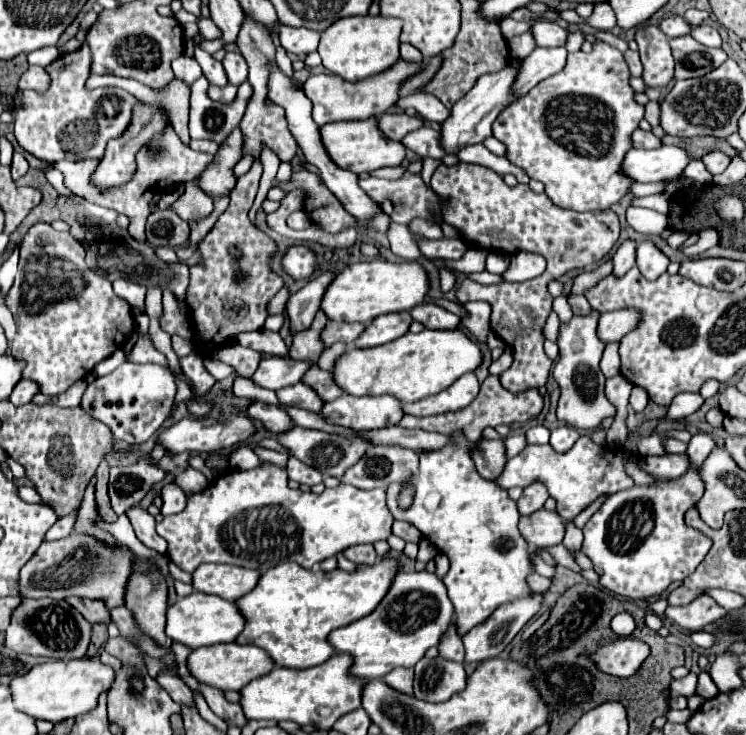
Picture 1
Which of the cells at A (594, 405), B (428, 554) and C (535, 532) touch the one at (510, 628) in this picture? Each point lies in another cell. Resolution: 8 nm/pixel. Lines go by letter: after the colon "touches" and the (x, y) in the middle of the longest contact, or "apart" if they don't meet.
A: apart
B: apart
C: apart

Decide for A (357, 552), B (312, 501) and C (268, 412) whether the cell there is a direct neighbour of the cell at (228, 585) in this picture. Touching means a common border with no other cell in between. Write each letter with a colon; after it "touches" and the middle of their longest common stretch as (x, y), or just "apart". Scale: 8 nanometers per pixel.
A: apart
B: touches (228, 564)
C: apart

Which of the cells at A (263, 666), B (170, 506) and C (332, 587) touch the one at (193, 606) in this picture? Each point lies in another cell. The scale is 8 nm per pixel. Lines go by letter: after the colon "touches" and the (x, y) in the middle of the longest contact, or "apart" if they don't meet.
A: touches (213, 644)
B: apart
C: touches (243, 616)

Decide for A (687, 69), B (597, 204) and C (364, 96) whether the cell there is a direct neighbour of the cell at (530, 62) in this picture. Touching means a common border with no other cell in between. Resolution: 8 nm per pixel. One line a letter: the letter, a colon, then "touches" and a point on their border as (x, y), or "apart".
A: apart
B: touches (547, 77)
C: apart

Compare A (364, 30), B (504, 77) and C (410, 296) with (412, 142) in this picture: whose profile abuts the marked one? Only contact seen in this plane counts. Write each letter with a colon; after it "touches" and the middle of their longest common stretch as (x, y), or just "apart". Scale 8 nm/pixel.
A: apart
B: touches (442, 145)
C: apart

